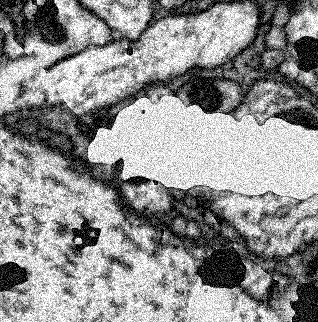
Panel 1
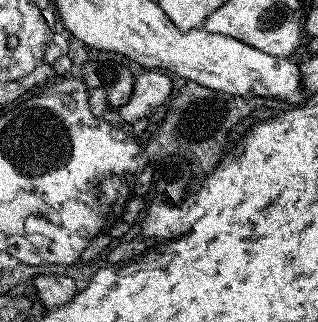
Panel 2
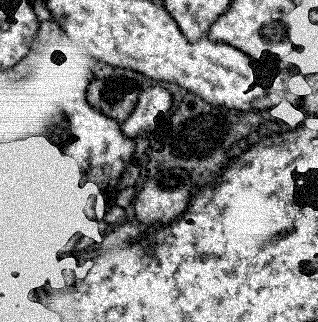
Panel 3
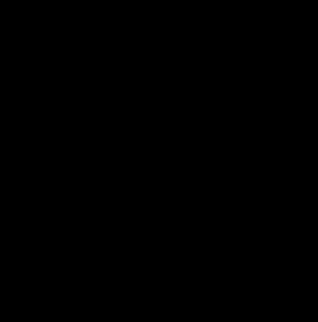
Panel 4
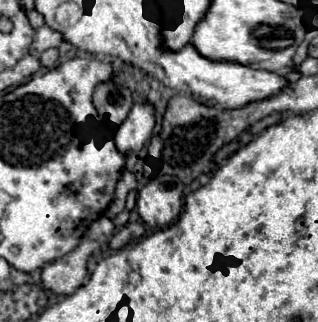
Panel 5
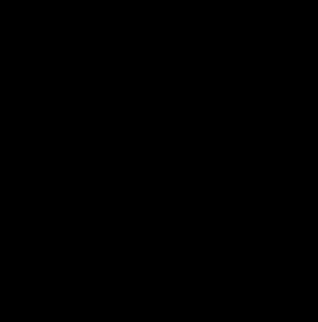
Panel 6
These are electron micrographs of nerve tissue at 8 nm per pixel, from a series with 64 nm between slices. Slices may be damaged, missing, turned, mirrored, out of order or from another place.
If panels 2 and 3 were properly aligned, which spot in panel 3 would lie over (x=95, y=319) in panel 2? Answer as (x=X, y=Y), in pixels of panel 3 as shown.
(x=93, y=305)

